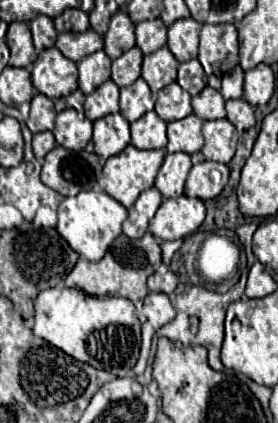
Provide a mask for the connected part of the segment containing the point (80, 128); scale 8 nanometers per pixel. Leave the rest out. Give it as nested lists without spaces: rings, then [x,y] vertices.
[[[66,109],[56,117],[54,137],[56,143],[64,149],[84,149],[92,139],[92,121],[76,109]]]

